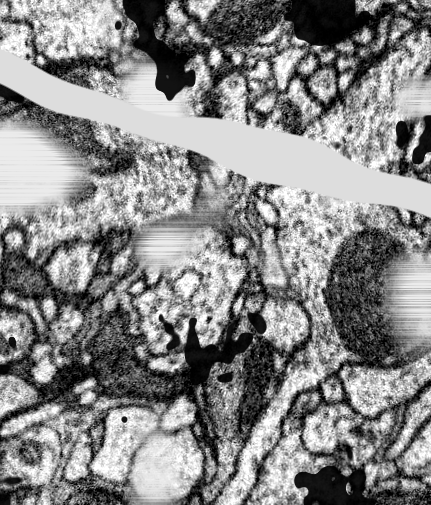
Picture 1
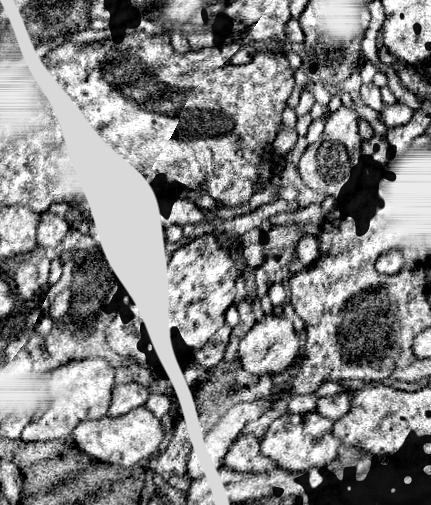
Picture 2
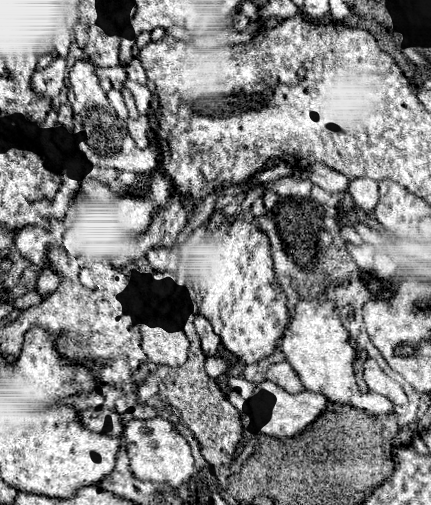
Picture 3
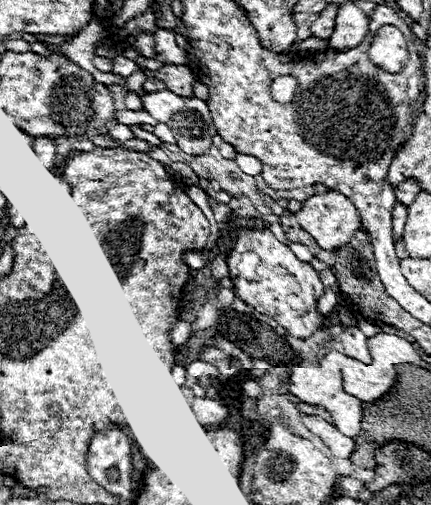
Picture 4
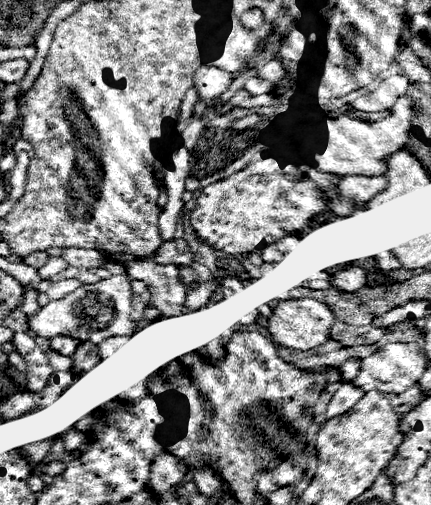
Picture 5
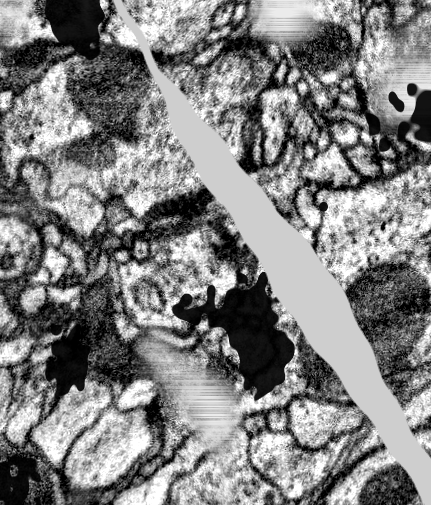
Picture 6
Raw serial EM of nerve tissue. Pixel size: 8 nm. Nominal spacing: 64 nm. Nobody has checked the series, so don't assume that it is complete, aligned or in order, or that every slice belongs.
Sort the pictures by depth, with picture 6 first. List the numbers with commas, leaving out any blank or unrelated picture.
6, 1, 4, 2, 5, 3

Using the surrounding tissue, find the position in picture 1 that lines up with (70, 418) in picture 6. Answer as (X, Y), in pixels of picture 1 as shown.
(122, 446)

